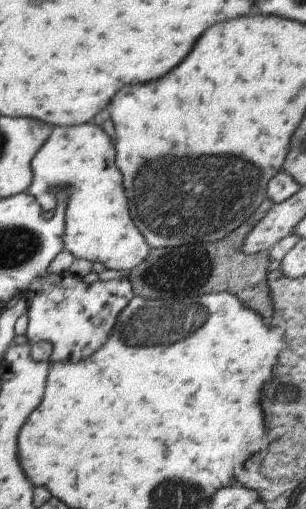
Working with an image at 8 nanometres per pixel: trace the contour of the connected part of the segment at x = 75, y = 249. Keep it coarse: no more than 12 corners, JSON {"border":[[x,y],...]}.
{"border":[[54,126],[26,192],[43,210],[67,182],[63,245],[131,271],[151,247],[130,216],[114,141]]}

